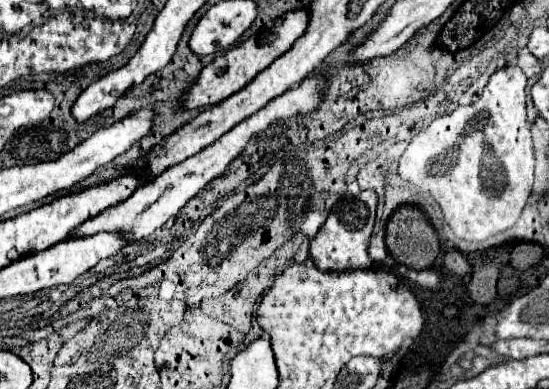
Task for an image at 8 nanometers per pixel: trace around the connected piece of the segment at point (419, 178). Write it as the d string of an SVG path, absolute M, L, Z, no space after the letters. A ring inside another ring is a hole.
M507 66L497 70L477 102L459 106L451 114L435 118L425 130L421 130L405 154L399 160L399 176L407 184L429 194L441 208L445 224L451 232L467 242L483 242L509 230L521 216L533 188L533 142L529 132L529 122L525 116L525 84L527 76L519 72L517 66ZM465 192L479 192L475 196L465 196Z

